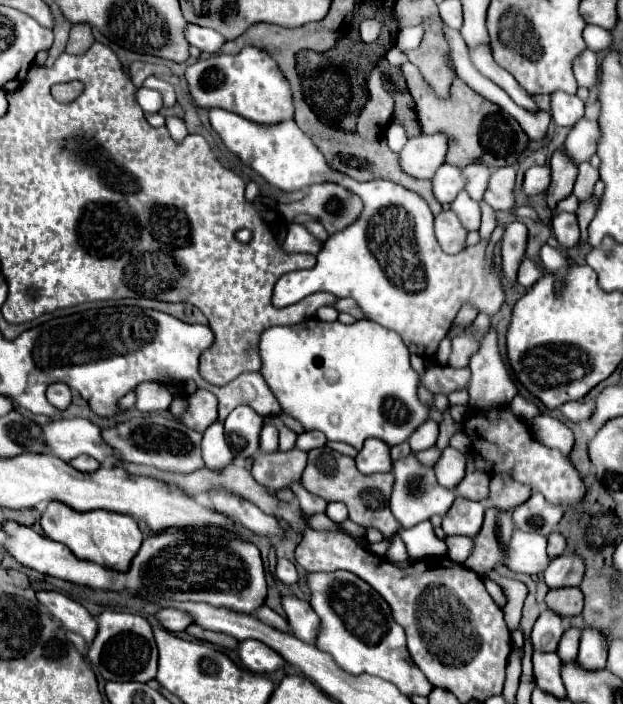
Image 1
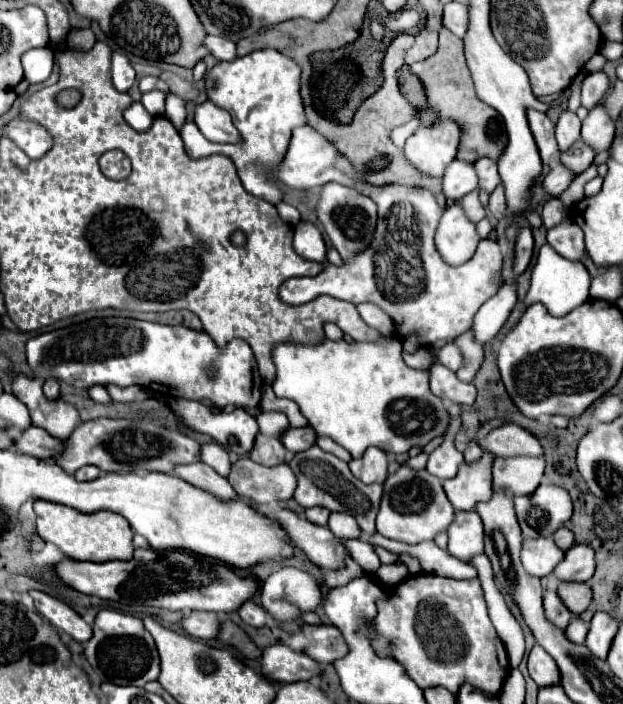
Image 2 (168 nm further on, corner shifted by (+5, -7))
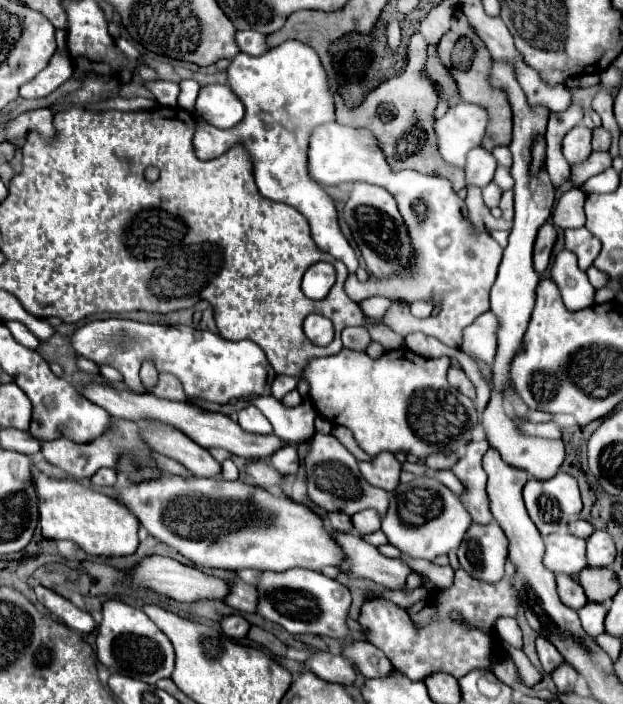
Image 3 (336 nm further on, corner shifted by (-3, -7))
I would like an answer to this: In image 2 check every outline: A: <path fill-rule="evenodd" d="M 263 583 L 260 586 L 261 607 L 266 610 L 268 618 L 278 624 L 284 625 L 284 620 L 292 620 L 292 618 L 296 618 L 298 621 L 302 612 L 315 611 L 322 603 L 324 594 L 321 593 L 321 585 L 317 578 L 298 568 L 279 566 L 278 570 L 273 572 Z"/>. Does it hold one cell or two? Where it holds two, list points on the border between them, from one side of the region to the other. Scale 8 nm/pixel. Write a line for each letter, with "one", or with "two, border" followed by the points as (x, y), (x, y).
A: one

